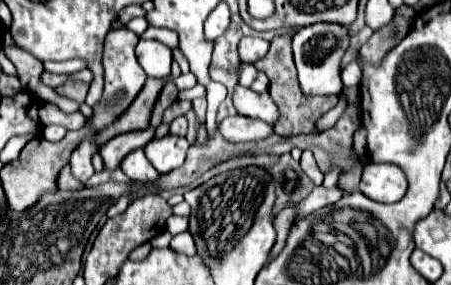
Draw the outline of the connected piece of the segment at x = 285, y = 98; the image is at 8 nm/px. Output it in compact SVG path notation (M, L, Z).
M291 35L275 37L271 41L269 53L263 59L255 61L253 65L269 77L269 95L279 105L281 119L279 119L279 125L273 127L277 135L289 137L289 135L299 135L299 133L311 133L311 131L315 131L315 121L323 113L327 113L329 109L333 109L337 105L337 97L333 97L333 95L329 95L329 97L309 97L309 95L301 93L295 63L293 63L293 53L291 53Z

